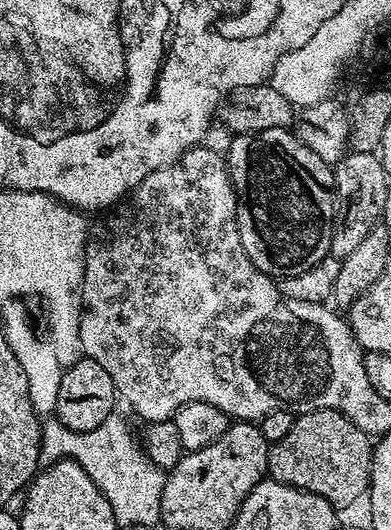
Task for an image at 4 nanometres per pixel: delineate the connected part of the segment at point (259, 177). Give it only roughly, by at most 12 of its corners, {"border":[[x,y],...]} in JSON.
{"border":[[231,138],[242,252],[275,281],[329,256],[331,192],[269,138]]}

